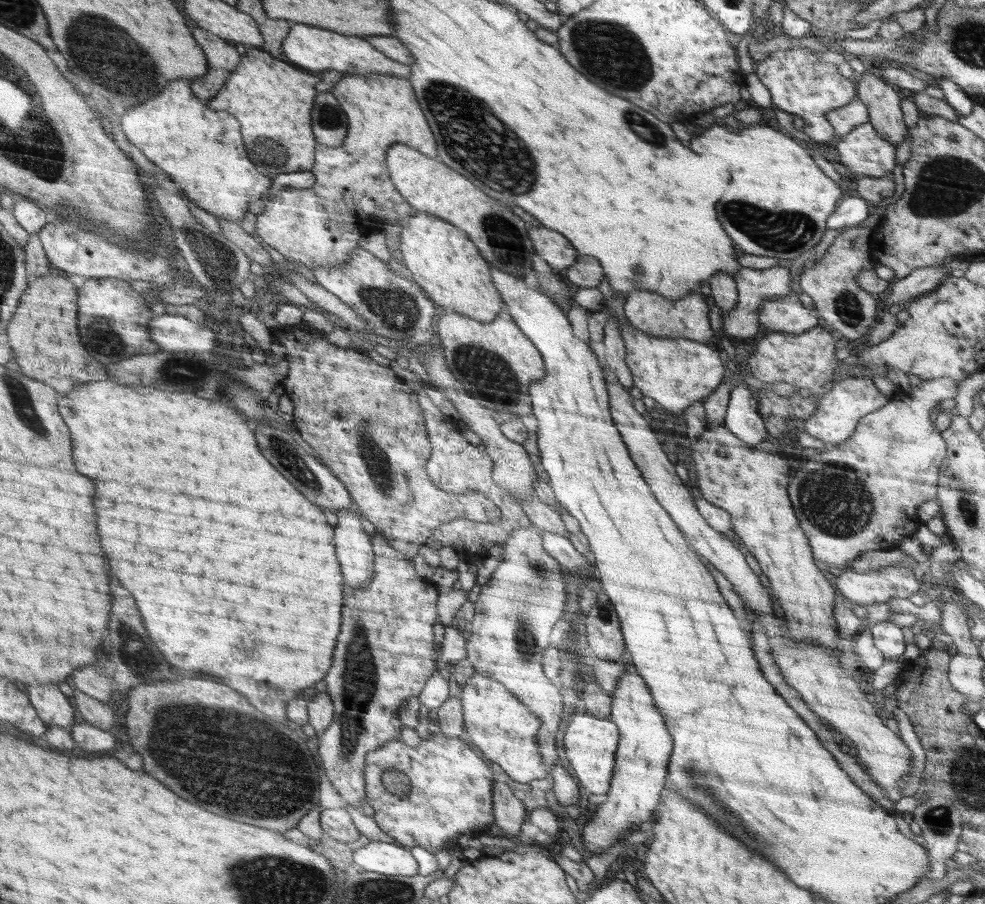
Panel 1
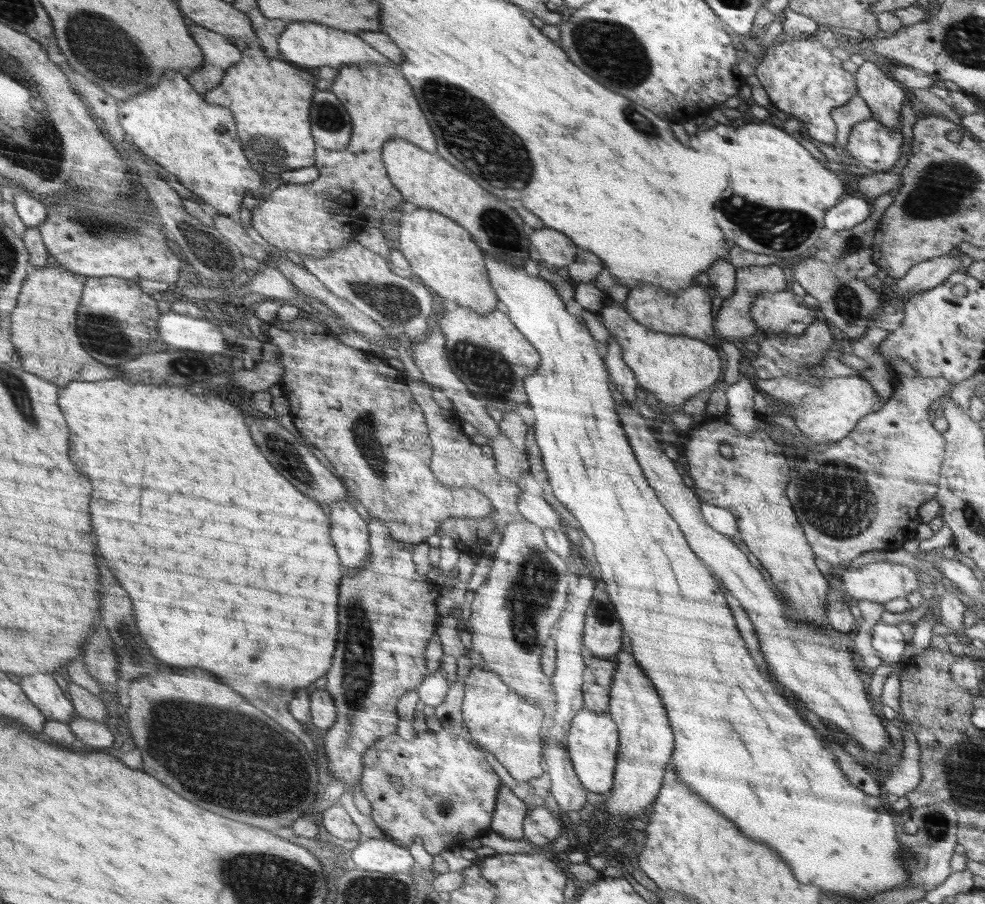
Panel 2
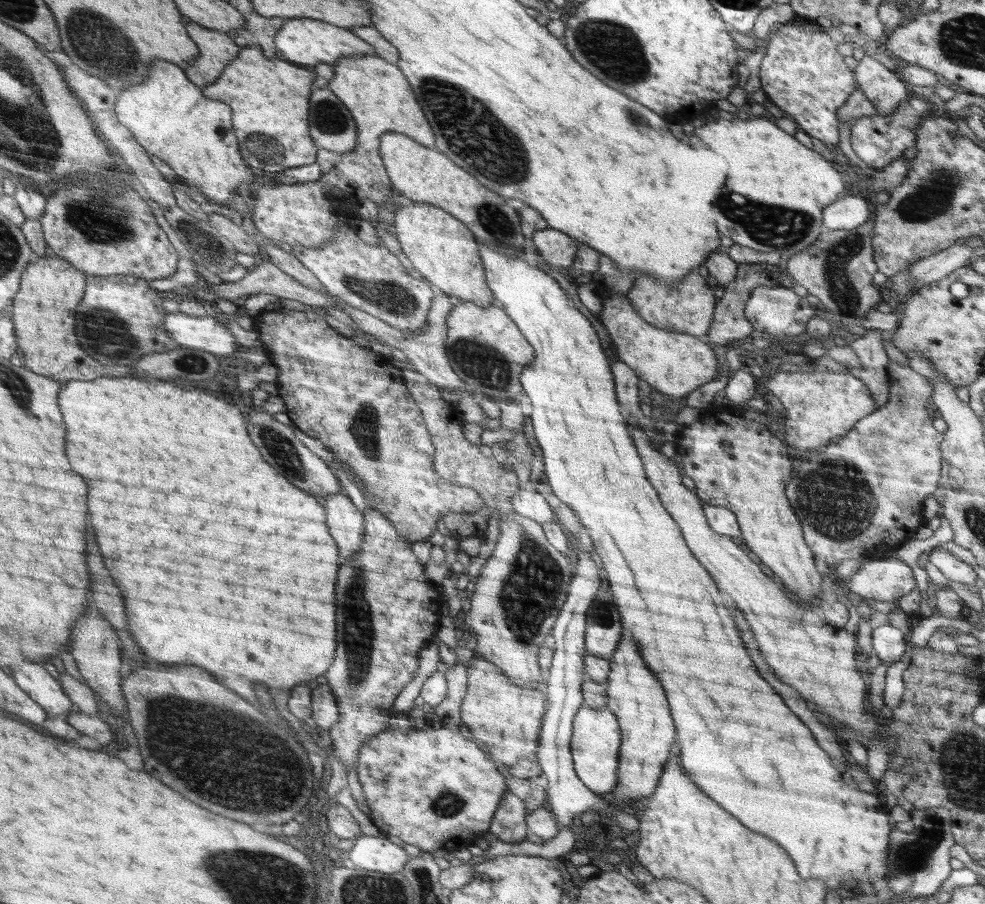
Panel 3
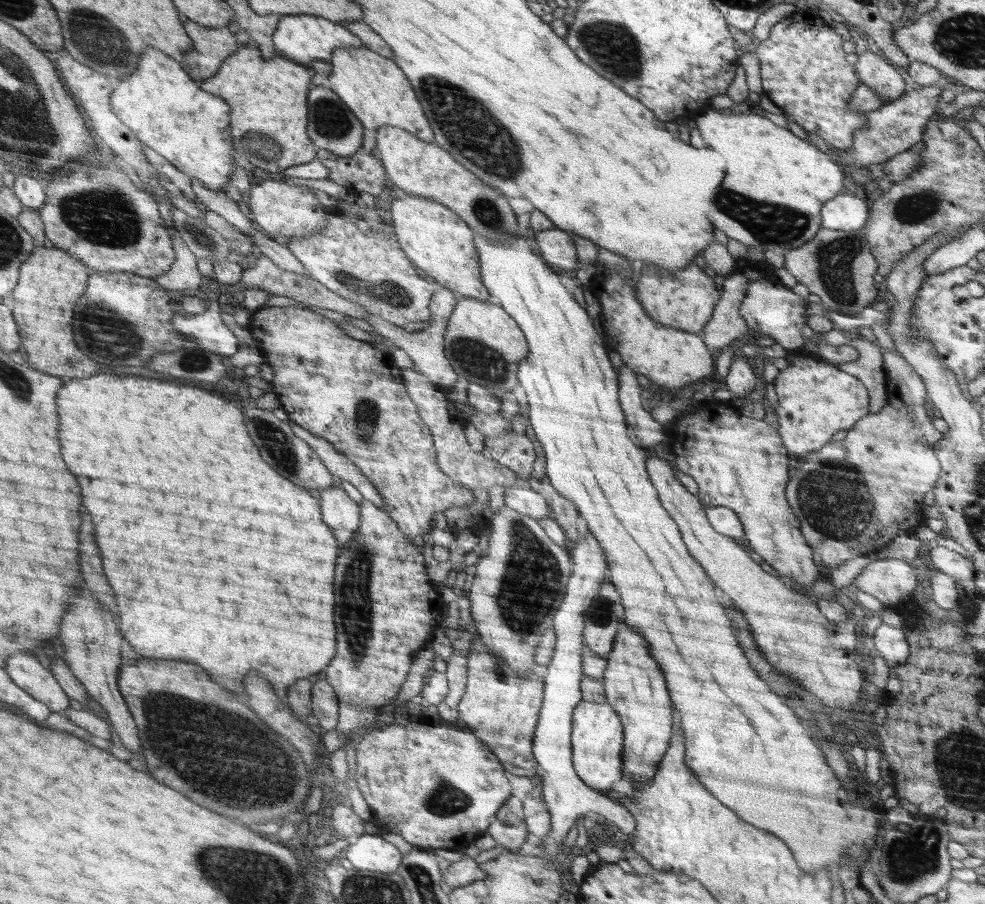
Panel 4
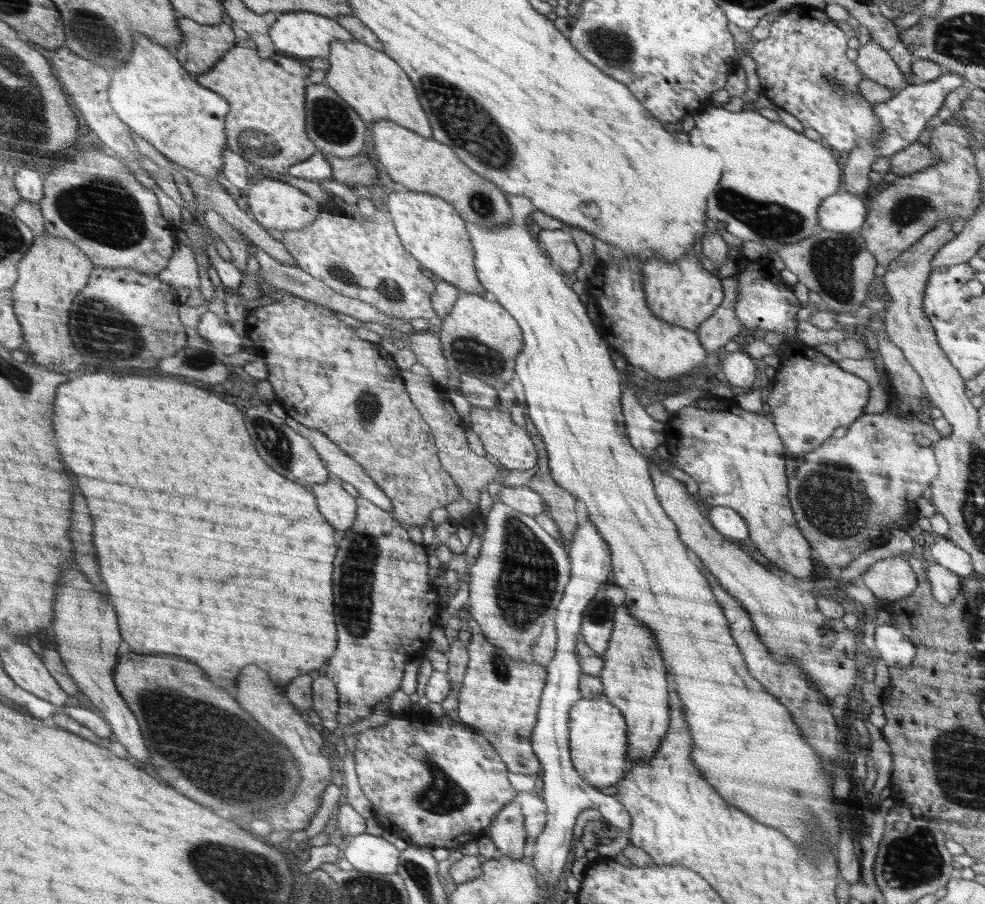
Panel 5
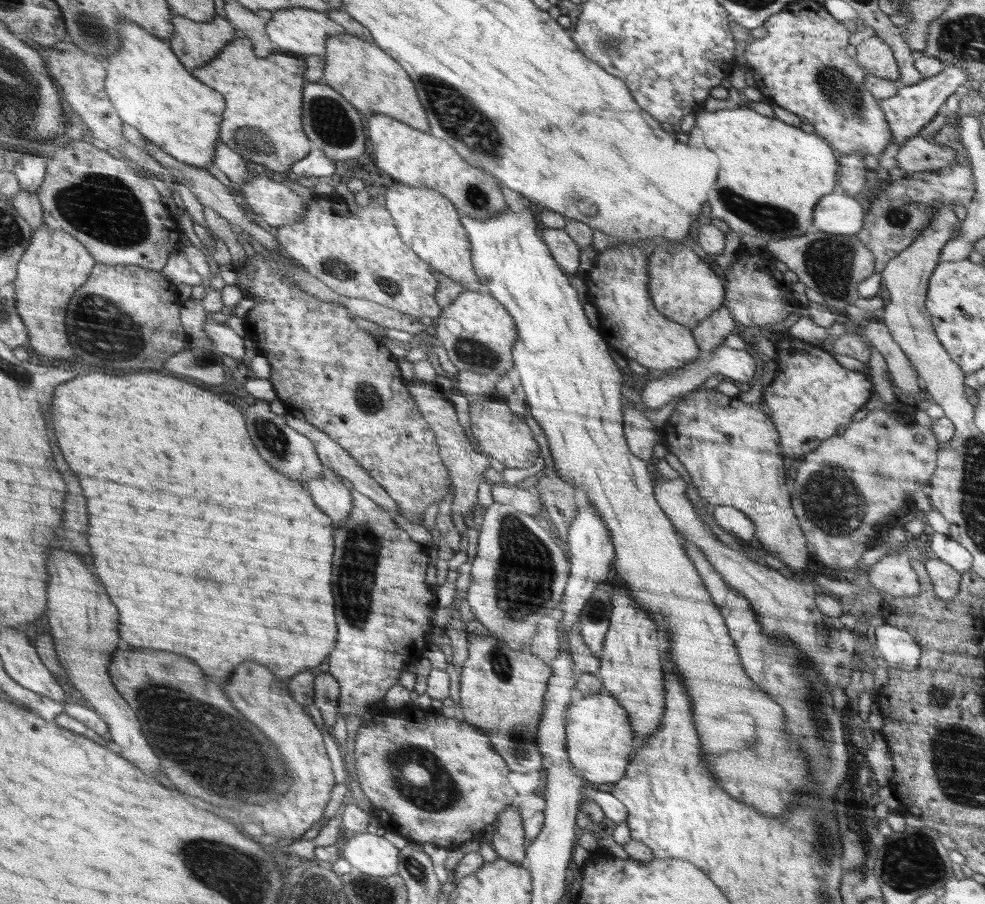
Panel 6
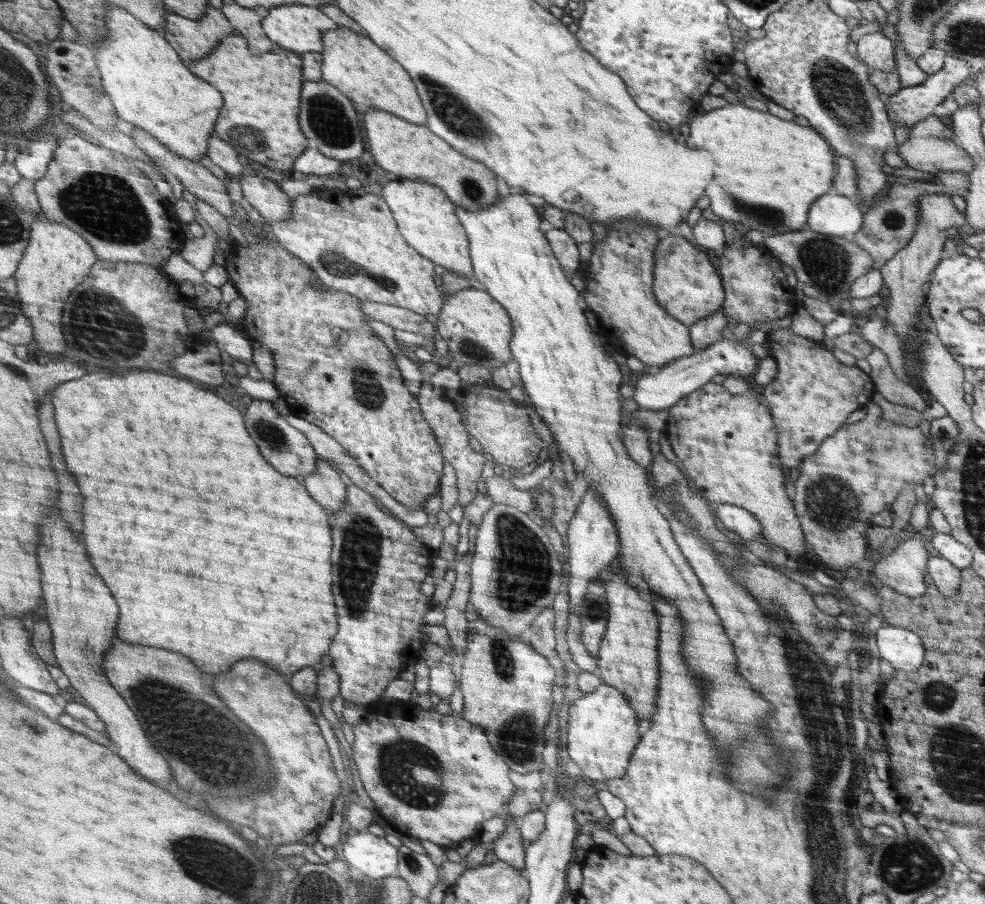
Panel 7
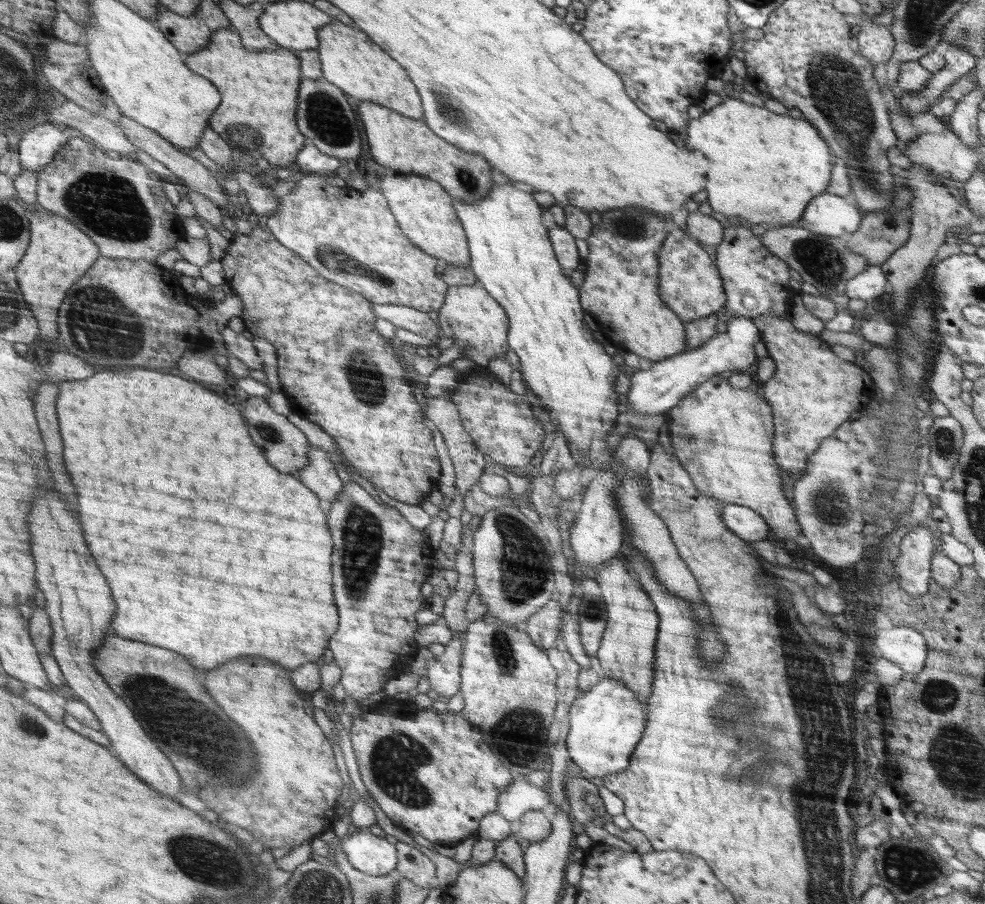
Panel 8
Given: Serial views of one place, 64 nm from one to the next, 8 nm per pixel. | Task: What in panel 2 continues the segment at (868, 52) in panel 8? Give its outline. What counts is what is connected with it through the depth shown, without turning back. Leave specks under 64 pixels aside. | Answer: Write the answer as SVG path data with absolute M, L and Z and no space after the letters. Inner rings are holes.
M864 61L855 72L858 94L872 111L874 120L886 128L900 128L900 106L904 102L904 84L884 74L872 61Z

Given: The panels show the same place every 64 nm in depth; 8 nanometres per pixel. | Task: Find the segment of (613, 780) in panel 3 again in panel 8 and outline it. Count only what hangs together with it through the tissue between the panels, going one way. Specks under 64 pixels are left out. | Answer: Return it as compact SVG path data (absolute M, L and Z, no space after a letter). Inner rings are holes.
M602 677L596 686L575 698L569 711L568 754L587 777L604 778L622 772L641 742L646 726L646 708L625 684Z

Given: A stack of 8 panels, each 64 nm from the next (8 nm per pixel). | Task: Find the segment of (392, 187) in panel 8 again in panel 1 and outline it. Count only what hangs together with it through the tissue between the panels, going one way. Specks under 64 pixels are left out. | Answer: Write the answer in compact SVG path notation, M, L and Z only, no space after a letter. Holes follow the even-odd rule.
M416 211L402 226L404 229L401 233L399 248L404 258L402 262L405 272L426 292L426 296L438 304L442 312L454 310L478 322L493 322L497 316L503 314L501 311L503 298L495 287L489 261L481 255L480 249L469 239L466 232L440 216L422 211Z

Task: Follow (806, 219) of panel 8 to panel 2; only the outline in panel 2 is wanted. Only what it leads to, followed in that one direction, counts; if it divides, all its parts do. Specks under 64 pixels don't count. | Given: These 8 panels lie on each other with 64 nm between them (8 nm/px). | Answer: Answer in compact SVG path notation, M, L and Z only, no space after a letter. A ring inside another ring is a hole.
M853 195L843 197L837 206L832 207L825 215L828 233L844 231L856 227L860 222L864 223L864 220L870 216L870 209L866 200L862 198Z

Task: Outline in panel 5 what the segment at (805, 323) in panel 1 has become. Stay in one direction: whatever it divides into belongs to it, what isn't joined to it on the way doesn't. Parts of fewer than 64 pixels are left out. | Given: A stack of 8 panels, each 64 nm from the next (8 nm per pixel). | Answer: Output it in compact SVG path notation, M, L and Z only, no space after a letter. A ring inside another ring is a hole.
M750 260L748 265L734 274L739 278L739 294L737 295L737 304L735 304L735 312L738 320L747 328L760 329L784 334L785 343L800 343L800 337L796 336L797 323L795 319L796 313L801 306L793 293L793 289L787 285L778 286L770 279L765 277L754 276L754 260Z

